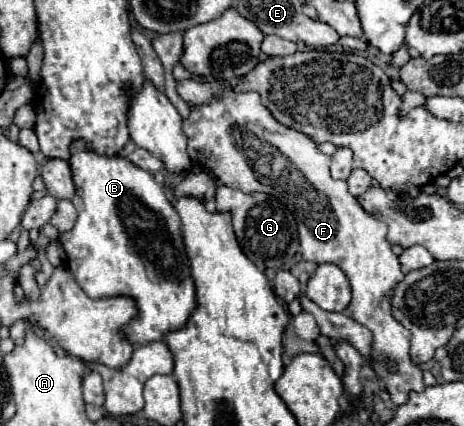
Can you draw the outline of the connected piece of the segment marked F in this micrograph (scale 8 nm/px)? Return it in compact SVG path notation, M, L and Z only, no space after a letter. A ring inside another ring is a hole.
M226 92L218 94L210 104L202 104L190 110L190 118L184 120L184 134L188 136L188 154L192 162L196 162L200 168L212 172L218 182L222 182L228 188L236 188L242 192L266 192L282 200L282 204L294 214L298 224L298 236L300 236L300 254L304 260L314 264L336 264L344 270L344 274L350 280L352 286L352 302L348 306L350 316L364 324L374 334L374 370L380 380L386 382L386 388L392 396L392 402L396 406L404 404L408 400L410 390L424 390L422 370L420 366L412 364L408 356L408 338L410 332L394 320L390 302L394 286L404 278L400 270L400 262L392 252L392 246L386 242L386 224L382 220L372 218L368 212L364 212L356 200L346 188L344 180L334 180L330 176L330 156L320 154L316 150L316 144L304 136L302 132L296 132L292 128L282 126L272 118L272 114L260 104L260 96L256 92ZM384 360L392 360L398 368L398 372L388 372L384 366Z

